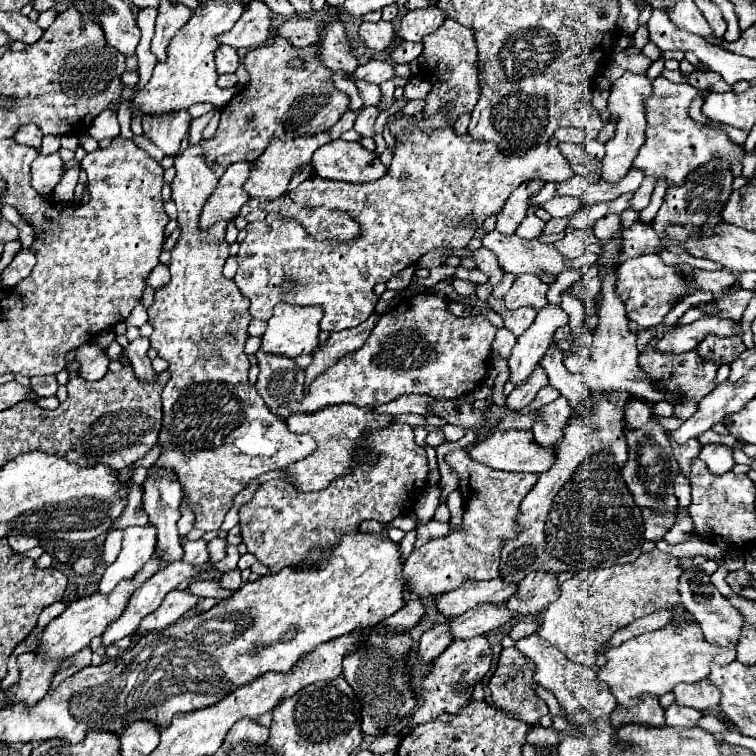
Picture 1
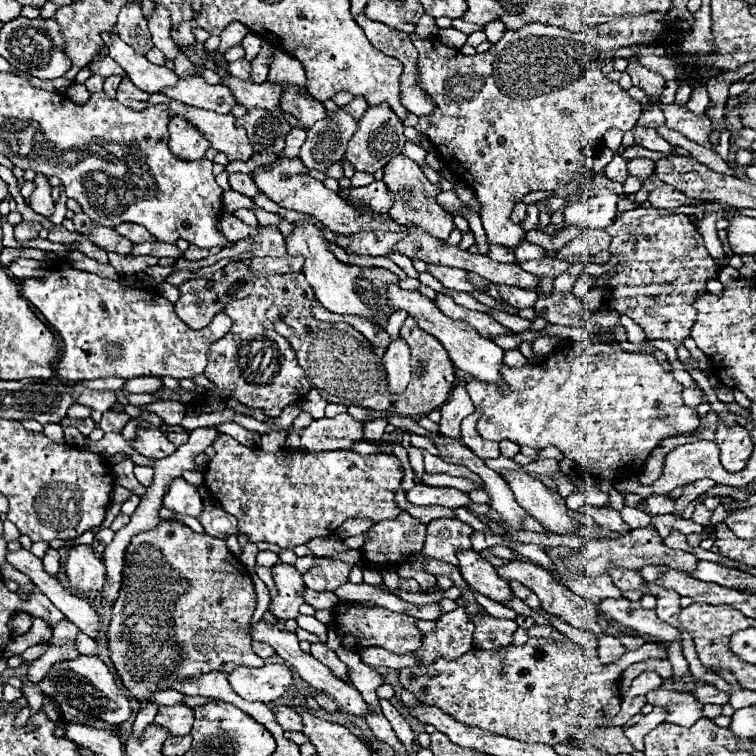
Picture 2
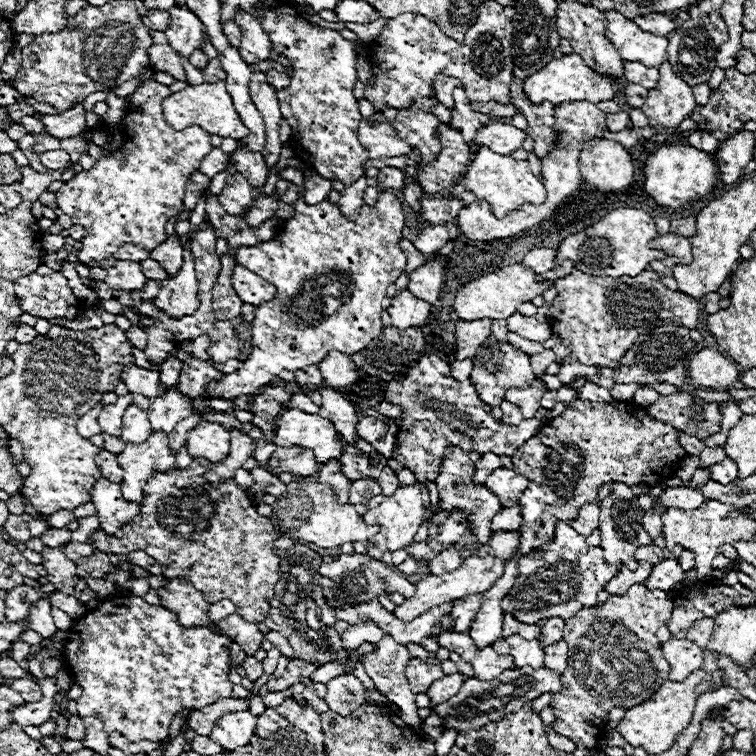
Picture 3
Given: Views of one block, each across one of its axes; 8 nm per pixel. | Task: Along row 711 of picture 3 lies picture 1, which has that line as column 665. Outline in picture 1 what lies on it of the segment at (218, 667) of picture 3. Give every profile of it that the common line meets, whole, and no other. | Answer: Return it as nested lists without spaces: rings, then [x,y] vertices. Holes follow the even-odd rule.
[[[664,76],[654,78],[652,88],[654,94],[646,102],[646,106],[650,108],[650,126],[646,128],[646,142],[634,158],[632,168],[642,170],[644,176],[654,176],[656,180],[664,178],[668,186],[678,186],[698,166],[710,162],[710,158],[726,158],[726,162],[730,164],[744,160],[744,148],[730,140],[724,130],[708,124],[698,124],[688,114],[692,100],[706,98],[710,90],[700,90],[690,84],[676,84]]]

